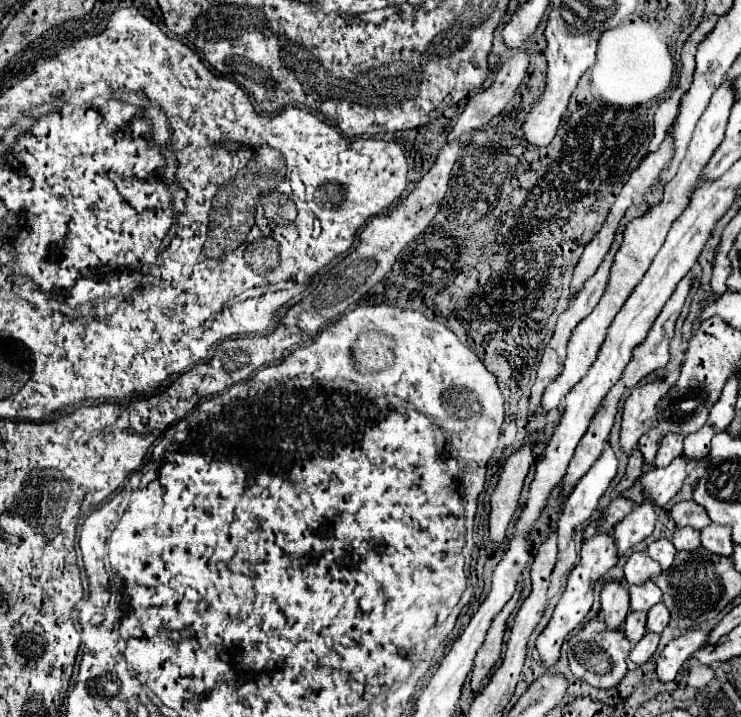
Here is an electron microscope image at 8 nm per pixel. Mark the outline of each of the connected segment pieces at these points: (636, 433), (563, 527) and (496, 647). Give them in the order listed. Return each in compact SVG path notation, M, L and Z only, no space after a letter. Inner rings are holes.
M655 379L651 383L639 385L631 391L623 405L623 421L621 421L621 449L623 453L631 453L631 449L637 445L641 433L649 431L657 425L657 403L671 385L667 385L663 379Z
M607 447L603 455L597 459L597 463L593 465L593 469L589 469L585 477L577 481L575 489L569 493L569 497L563 503L561 517L557 521L559 551L567 549L573 529L591 517L599 497L605 493L615 473L617 473L617 459L611 447Z
M523 581L517 583L517 589L515 589L513 597L509 599L509 603L491 621L491 627L489 627L489 631L485 635L485 641L483 641L481 649L477 651L475 661L473 661L473 669L471 669L471 685L473 687L479 687L483 683L483 679L491 673L493 665L499 661L501 649L503 649L503 635L505 635L505 629L507 629L507 619L513 613L513 609L517 607L521 591L523 591Z

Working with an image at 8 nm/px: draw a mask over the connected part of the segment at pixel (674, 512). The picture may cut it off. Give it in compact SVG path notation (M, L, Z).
M693 499L675 503L673 509L671 509L671 517L677 523L677 527L687 527L689 525L693 529L703 529L711 523L705 509L701 509L701 505L697 505Z

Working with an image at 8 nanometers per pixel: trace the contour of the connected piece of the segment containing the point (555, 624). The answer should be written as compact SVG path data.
M597 533L595 537L583 541L581 561L579 561L577 567L571 571L567 589L565 589L565 593L561 595L561 599L559 599L555 611L553 611L553 617L551 617L549 625L543 629L543 633L541 633L541 635L537 637L537 641L535 641L543 665L551 667L551 665L557 663L563 641L569 637L569 633L571 633L577 625L581 625L581 621L585 619L585 615L589 613L589 609L591 609L591 605L593 605L593 587L595 587L595 583L617 563L617 559L619 559L619 555L617 555L617 545L613 543L613 537L611 537L609 533Z

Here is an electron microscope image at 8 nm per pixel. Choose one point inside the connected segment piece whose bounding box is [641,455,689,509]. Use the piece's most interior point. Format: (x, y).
(660, 485)

